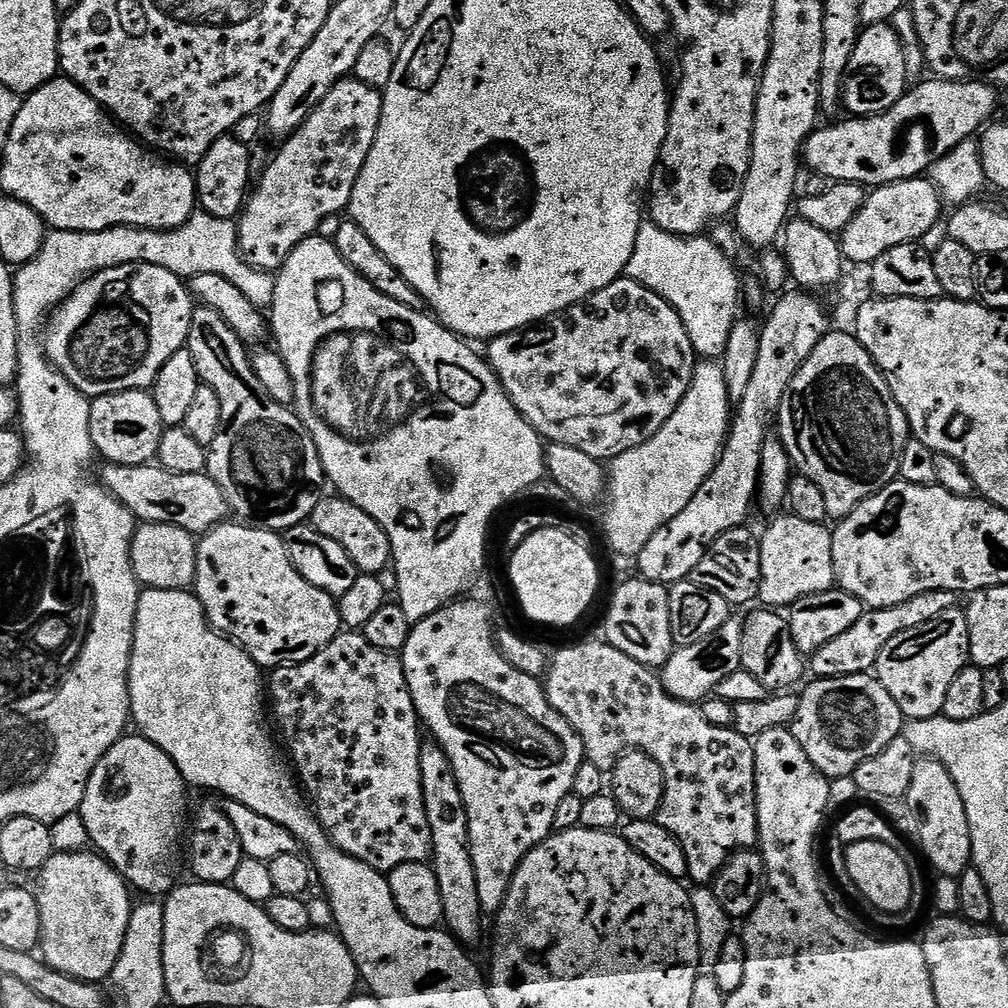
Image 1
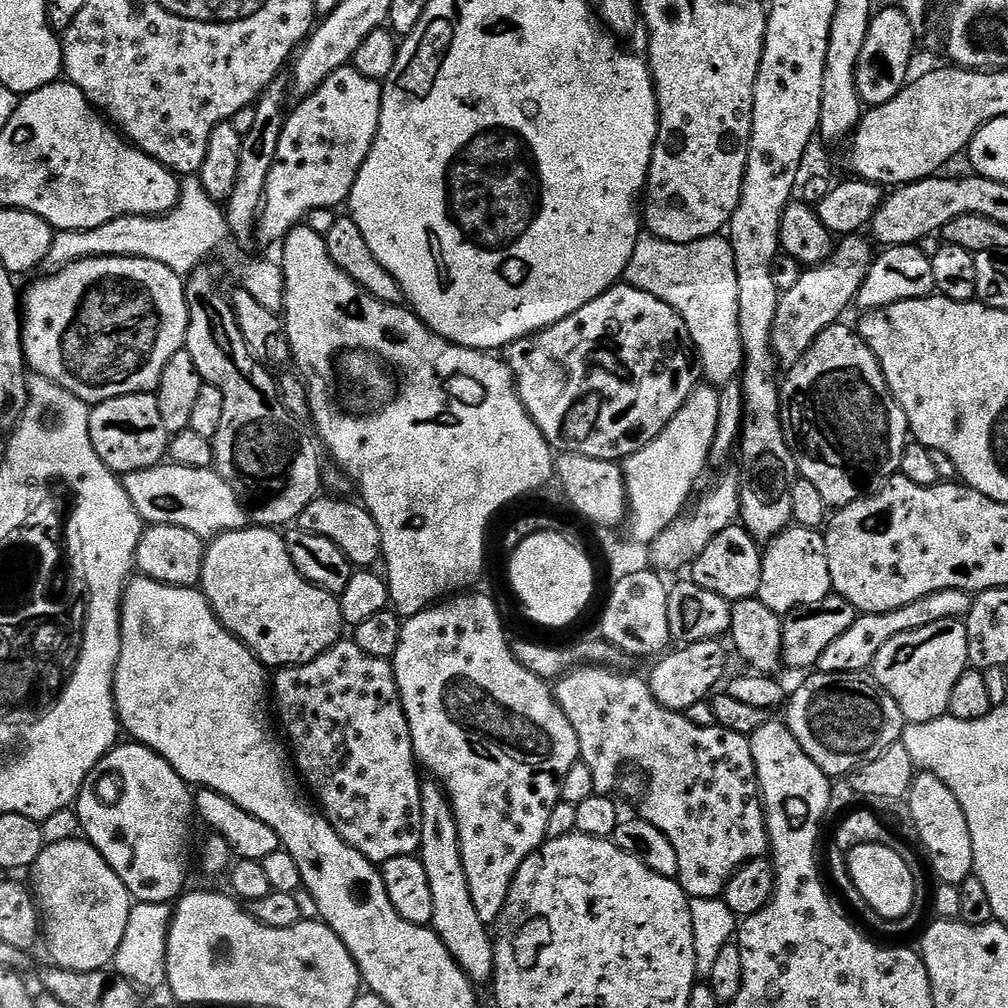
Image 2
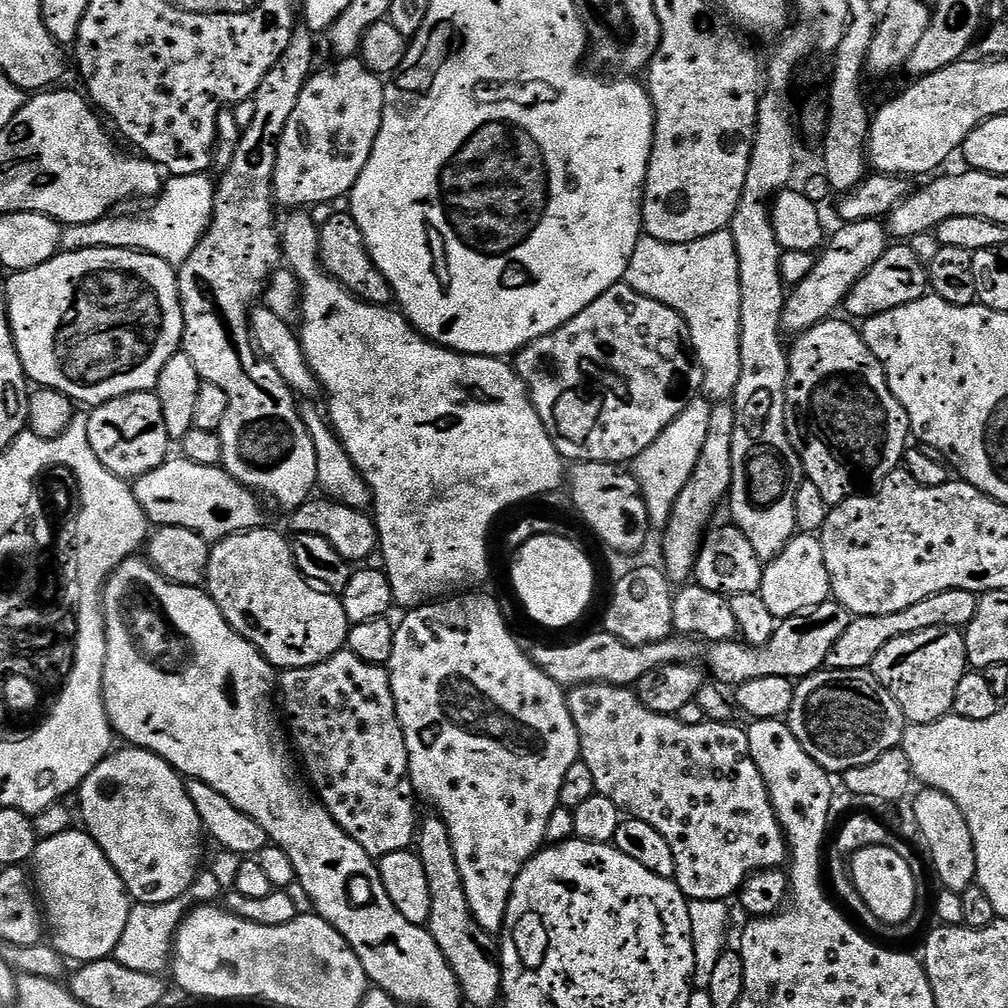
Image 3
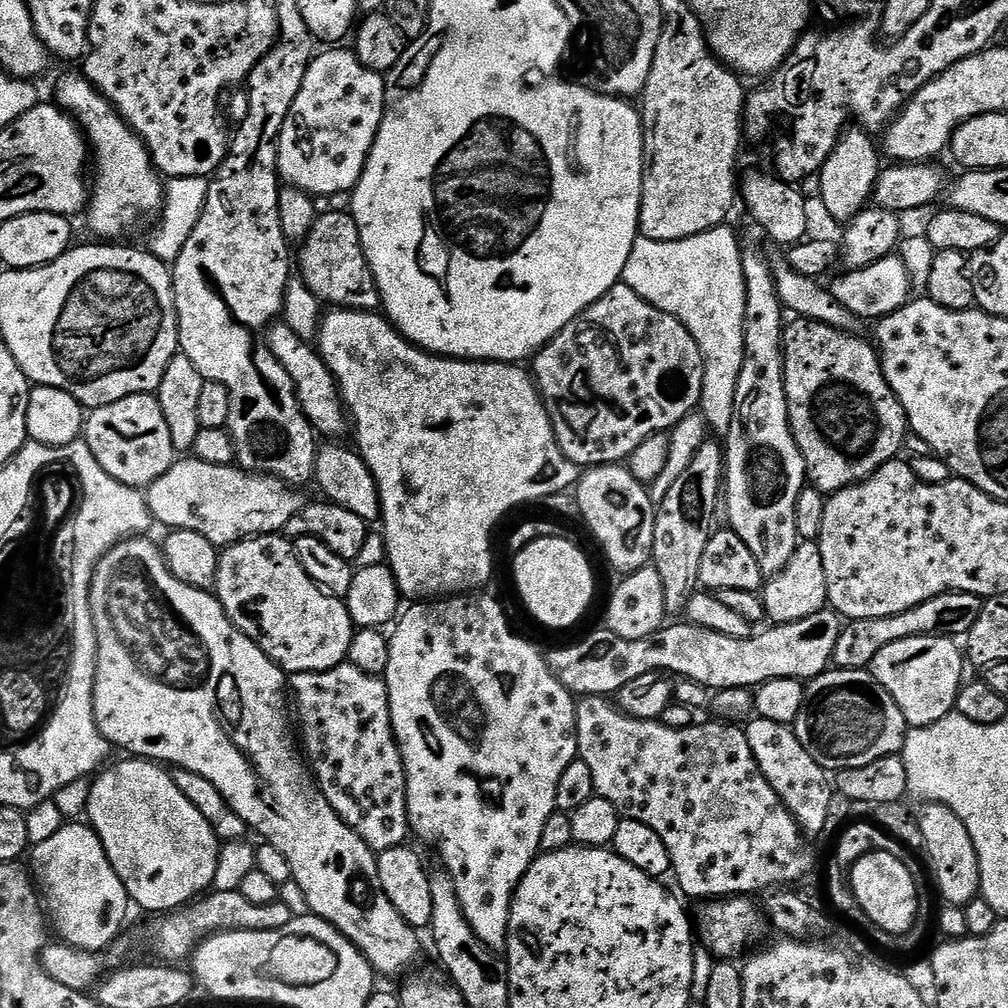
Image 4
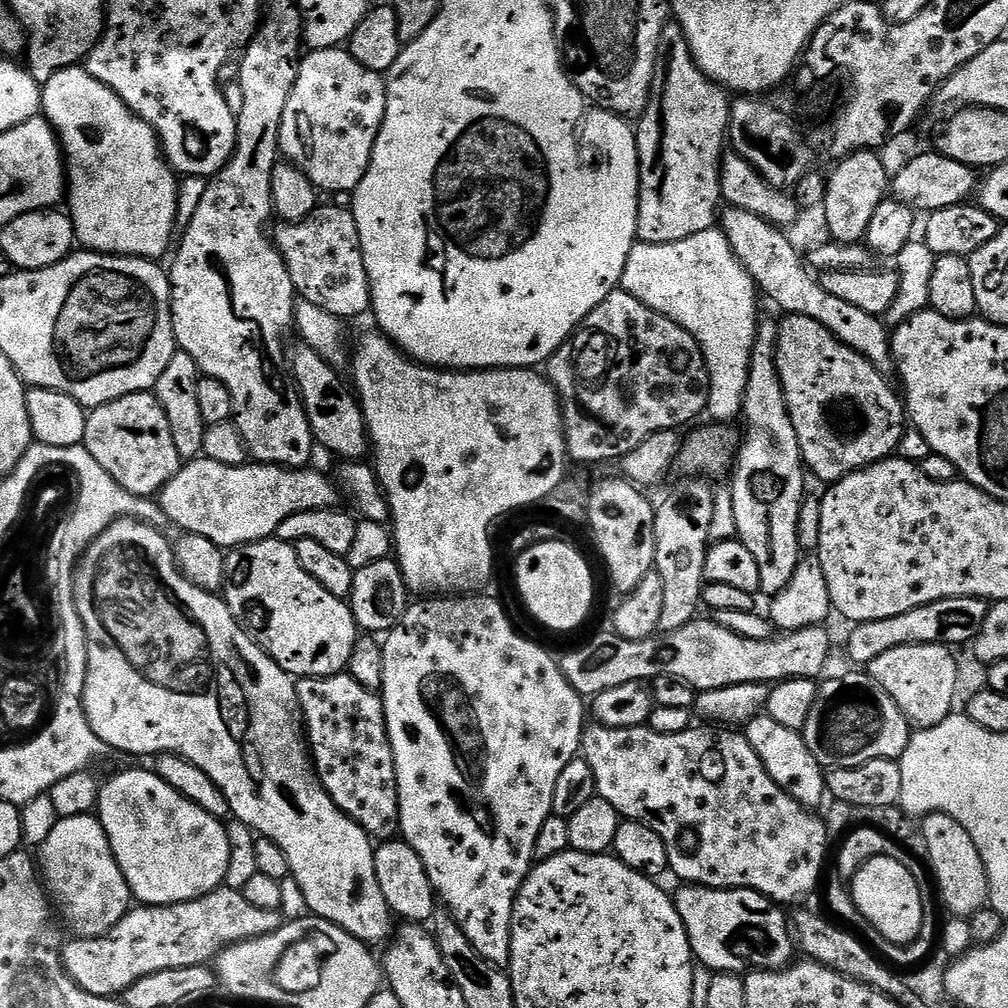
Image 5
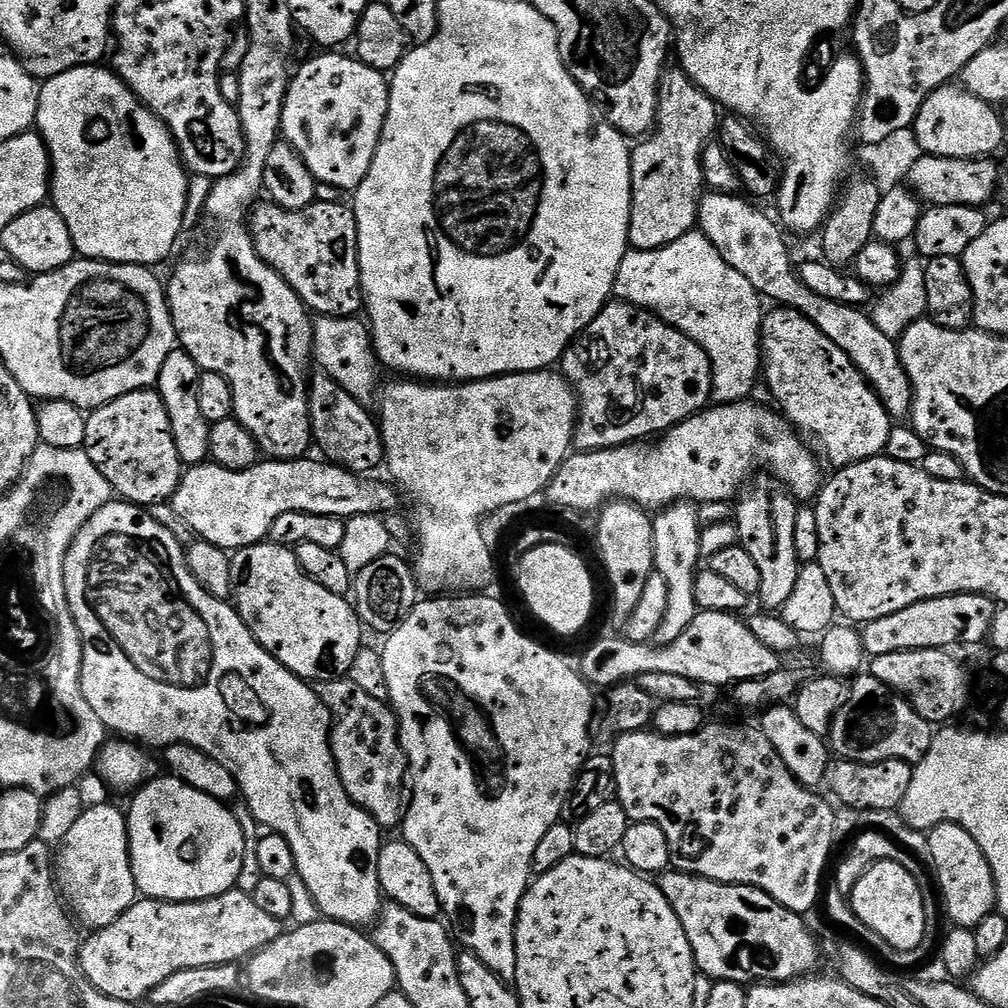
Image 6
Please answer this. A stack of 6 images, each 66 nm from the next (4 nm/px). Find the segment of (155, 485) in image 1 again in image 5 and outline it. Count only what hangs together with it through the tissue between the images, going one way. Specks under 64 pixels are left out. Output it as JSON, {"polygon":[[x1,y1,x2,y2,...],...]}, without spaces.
{"polygon":[[197,458,189,460,174,478,158,494,160,509,168,515,169,525,180,527,181,533,193,532,210,538,220,548,231,550,242,544,253,544,259,540,275,537,278,526,290,518,290,514,317,512,323,508,336,508,342,492,331,475,323,476,312,466,303,468,280,468,277,464,245,462,236,468,222,466,213,460]]}

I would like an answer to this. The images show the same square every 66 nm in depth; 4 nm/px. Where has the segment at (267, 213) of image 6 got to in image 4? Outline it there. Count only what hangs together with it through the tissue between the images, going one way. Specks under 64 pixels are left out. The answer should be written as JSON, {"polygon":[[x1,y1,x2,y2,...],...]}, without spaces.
{"polygon":[[347,211,317,215,310,234,304,237,299,248,299,279,321,302,329,300,332,303,329,305,353,308,356,312,370,312,381,307,380,291,362,250,356,219]]}

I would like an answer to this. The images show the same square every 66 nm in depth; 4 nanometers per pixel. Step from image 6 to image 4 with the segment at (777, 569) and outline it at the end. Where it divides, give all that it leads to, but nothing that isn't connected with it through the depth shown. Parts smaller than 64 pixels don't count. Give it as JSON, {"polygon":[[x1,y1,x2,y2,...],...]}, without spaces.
{"polygon":[[745,251,743,253,744,261,742,262,742,270,744,271,744,281,746,282,746,322,744,323,744,357,742,358,742,374,738,374,738,394,734,398,734,418,732,425,726,433,726,451,724,454,724,510,728,512,730,520,729,527,731,531,738,534,742,542,753,551,754,558,758,561,759,569,766,578,777,576,786,568,786,563,790,562,790,557,797,545,800,543,797,534,797,527,794,521,794,510,797,509,798,494,806,486,807,469,804,467,804,459,798,450,798,446,794,442,794,434,792,427,788,421,788,403,786,402,786,386,784,385,784,330,786,327,785,309,782,307,778,298,778,290,776,289,776,280,772,276,771,267,756,252]]}

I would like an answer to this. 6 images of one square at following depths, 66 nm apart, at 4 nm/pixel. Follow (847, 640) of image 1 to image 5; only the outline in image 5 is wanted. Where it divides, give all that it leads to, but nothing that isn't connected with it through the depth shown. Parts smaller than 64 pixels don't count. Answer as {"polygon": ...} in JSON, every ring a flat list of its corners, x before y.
{"polygon":[[959,596,946,598,938,602,930,602,926,606,918,606,914,610,906,610,906,614,898,614,895,618,878,618,874,622,852,624,852,633,848,636,848,660,852,666,867,666,878,658,878,654,886,654,886,650,894,650,894,646,907,644,956,644,971,645,976,639,978,630,982,630,982,622,986,622,989,601,980,600,976,596]]}

